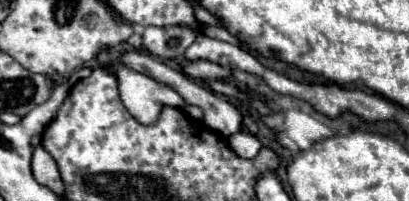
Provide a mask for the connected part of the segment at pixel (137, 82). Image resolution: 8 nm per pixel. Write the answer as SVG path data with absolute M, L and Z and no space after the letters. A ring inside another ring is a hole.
M110 65L118 75L118 87L124 107L138 119L142 125L152 125L158 121L164 105L184 109L186 101L168 85L158 83L142 73L130 71L122 65Z

